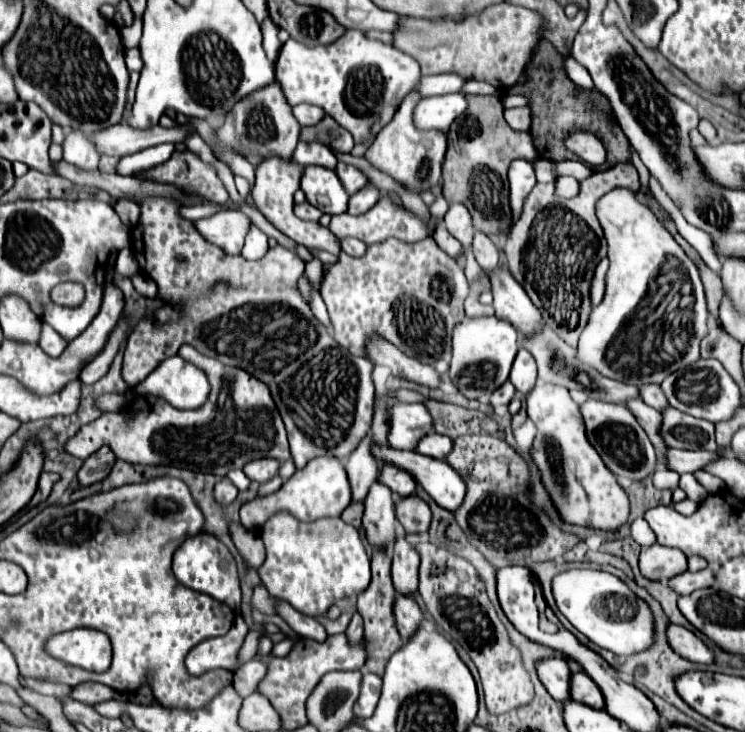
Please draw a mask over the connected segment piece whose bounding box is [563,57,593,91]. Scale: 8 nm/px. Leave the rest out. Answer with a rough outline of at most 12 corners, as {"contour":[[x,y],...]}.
{"contour":[[573,57],[563,61],[567,77],[581,89],[593,91],[591,75]]}

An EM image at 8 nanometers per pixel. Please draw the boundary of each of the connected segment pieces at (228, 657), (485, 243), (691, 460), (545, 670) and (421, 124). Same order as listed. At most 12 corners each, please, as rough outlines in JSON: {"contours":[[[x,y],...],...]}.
{"contours":[[[240,614],[227,635],[207,639],[187,655],[191,675],[239,669],[249,628]],[[475,233],[475,257],[489,257],[489,271],[499,261],[495,245],[483,233]],[[669,449],[669,467],[695,473],[725,453]],[[561,657],[535,663],[539,681],[557,701],[569,697],[569,665]],[[461,93],[423,97],[413,111],[419,131],[449,131],[467,109]]]}

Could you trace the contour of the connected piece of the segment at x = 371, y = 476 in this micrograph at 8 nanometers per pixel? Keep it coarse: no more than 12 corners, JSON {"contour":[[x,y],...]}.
{"contour":[[373,439],[345,459],[353,503],[365,501],[379,463],[369,453]]}

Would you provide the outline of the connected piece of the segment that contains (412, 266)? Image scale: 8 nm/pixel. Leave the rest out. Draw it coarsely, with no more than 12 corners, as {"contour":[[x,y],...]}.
{"contour":[[435,239],[341,251],[321,283],[333,337],[425,365],[465,319]]}

